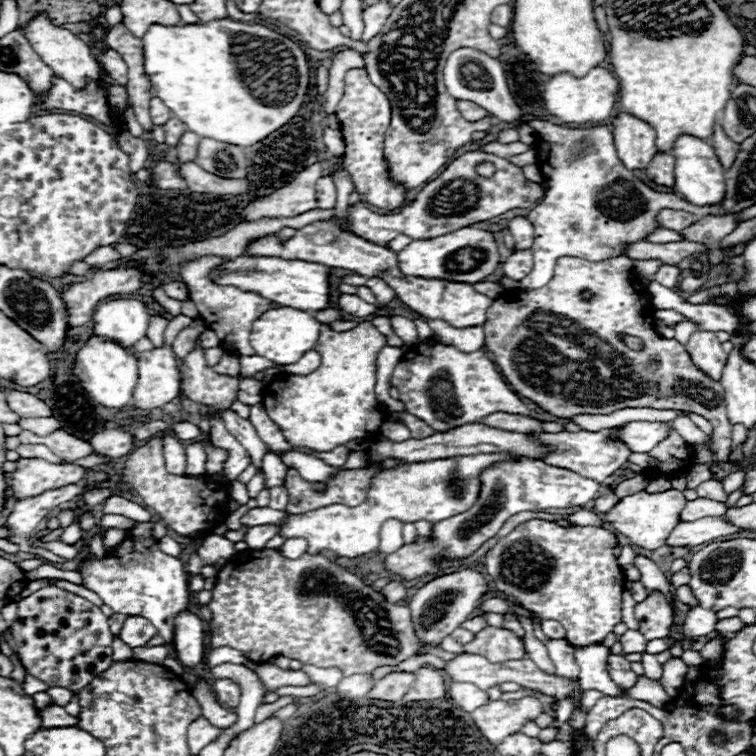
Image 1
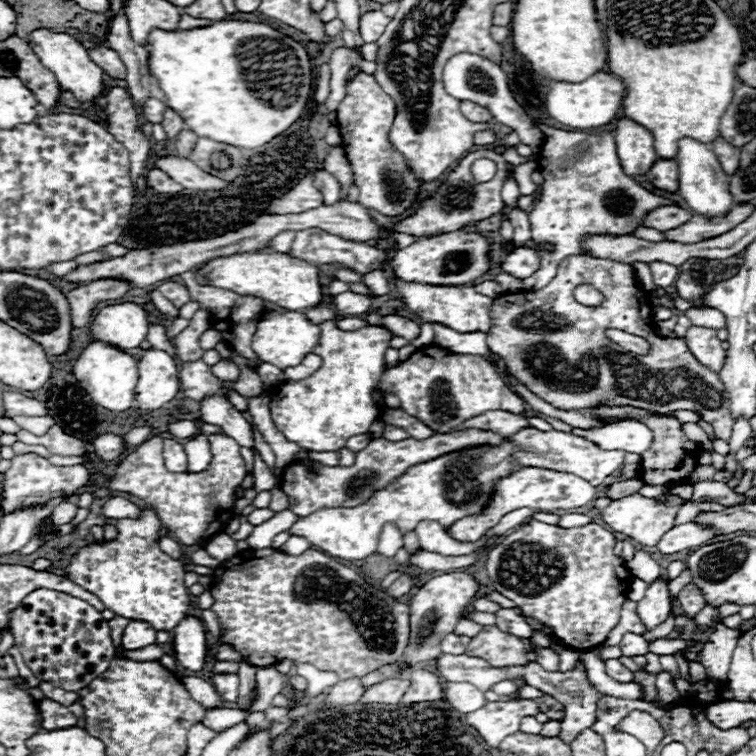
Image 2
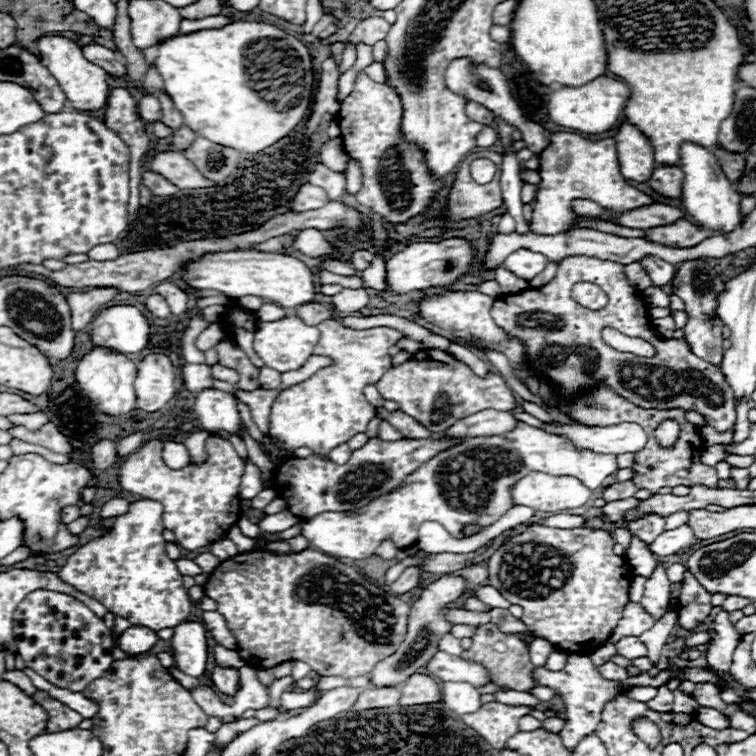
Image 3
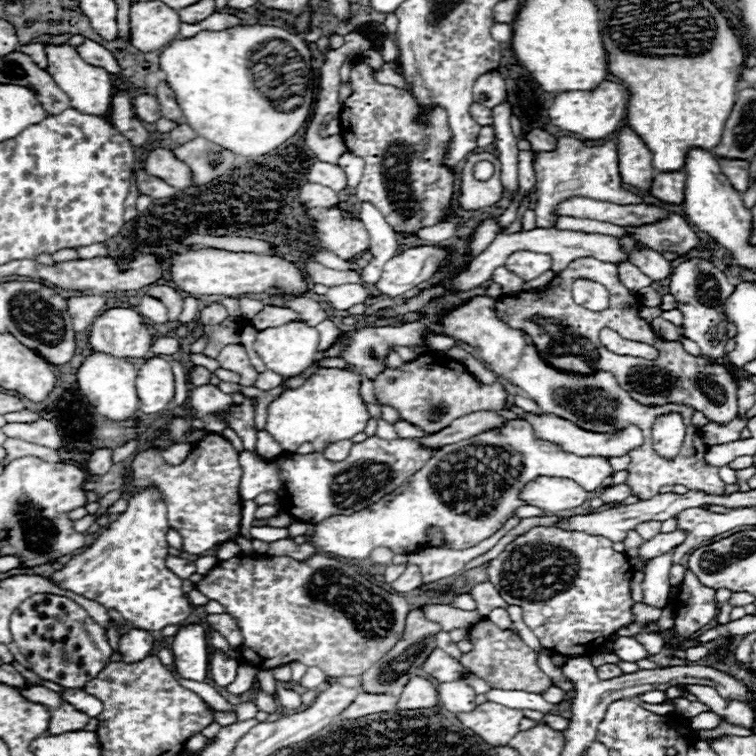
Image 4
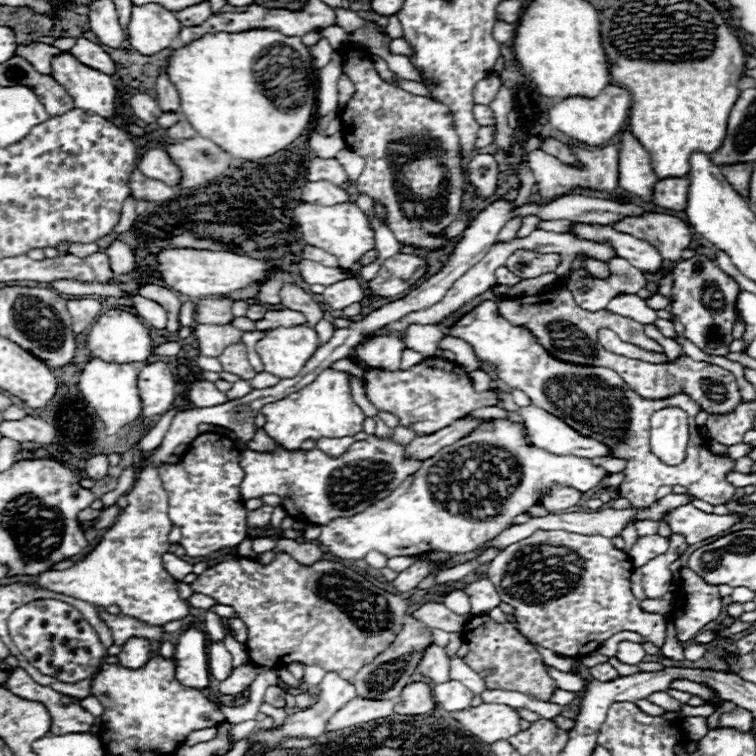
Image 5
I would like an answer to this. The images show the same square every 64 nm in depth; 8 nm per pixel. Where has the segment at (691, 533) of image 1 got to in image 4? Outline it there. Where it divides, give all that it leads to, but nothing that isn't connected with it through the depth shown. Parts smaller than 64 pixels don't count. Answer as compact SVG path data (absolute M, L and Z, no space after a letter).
M684 530L658 534L658 538L652 538L650 542L644 542L644 546L640 546L640 554L642 554L642 558L650 560L650 558L656 558L656 556L662 556L662 554L674 550L684 540L686 540L686 532Z

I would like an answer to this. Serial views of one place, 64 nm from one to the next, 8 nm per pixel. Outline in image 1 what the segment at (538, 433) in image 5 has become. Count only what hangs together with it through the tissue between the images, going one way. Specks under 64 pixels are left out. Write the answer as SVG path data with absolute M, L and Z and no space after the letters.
M630 422L620 434L620 440L634 452L650 452L670 432L670 422Z

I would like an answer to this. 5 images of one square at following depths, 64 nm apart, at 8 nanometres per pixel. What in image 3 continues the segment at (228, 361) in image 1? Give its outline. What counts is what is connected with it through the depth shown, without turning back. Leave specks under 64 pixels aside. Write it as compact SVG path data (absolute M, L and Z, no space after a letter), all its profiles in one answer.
M214 364L212 366L212 376L218 378L218 380L224 380L224 382L230 382L230 384L236 384L238 378L240 378L236 370L226 368L226 366L220 366L220 364Z

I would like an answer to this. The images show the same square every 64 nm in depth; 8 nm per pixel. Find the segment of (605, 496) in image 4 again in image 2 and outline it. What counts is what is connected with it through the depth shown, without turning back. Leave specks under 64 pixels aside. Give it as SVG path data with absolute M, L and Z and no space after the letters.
M638 478L622 480L622 482L616 482L616 484L608 486L606 496L608 496L608 498L612 498L612 500L616 500L616 498L622 498L622 496L628 496L628 494L638 492L642 486L644 486L644 482L642 482L642 480L638 480Z

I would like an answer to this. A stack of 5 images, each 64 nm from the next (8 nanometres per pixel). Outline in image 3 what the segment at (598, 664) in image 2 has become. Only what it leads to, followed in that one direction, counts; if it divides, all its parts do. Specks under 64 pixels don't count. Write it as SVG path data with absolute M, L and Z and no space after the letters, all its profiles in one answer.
M632 686L624 692L624 696L632 698L632 700L638 700L638 702L648 702L650 698L656 696L656 688L650 688L650 686Z

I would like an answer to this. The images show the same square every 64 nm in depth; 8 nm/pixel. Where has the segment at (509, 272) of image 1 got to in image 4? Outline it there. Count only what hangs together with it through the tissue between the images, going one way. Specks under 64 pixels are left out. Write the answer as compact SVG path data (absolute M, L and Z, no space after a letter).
M518 250L514 254L510 254L510 258L504 264L510 272L514 272L516 276L520 276L522 280L534 280L540 274L544 274L546 270L552 268L552 260L546 254L536 254L536 252L528 252L528 250Z

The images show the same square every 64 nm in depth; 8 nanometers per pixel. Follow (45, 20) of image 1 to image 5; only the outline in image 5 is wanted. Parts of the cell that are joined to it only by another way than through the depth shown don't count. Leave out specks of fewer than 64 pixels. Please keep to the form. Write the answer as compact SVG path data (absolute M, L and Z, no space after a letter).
M70 50L52 58L52 78L66 88L76 108L104 118L116 116L116 88L112 78L82 64Z

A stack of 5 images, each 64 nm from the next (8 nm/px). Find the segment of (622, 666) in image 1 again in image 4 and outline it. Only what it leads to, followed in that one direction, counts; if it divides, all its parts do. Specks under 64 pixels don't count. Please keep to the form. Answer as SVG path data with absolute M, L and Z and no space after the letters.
M604 664L604 666L598 666L598 676L602 680L610 680L610 678L618 678L622 676L624 672L616 666L616 664Z

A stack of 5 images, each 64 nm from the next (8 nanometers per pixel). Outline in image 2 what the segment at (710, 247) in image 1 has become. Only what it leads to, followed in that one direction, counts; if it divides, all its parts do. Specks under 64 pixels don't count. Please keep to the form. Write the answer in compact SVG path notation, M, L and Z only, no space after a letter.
M754 204L734 206L730 214L710 218L710 220L706 220L702 216L694 216L686 226L678 226L678 230L666 232L666 240L674 240L674 242L682 242L682 244L694 244L700 240L716 238L720 234L730 232L734 226L738 226L746 216L752 214L752 210L754 210Z

